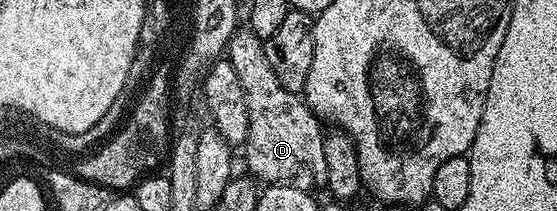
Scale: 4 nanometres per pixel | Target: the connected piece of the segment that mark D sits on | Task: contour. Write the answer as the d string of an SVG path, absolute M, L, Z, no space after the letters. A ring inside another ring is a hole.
M248 27L238 28L229 40L227 59L235 67L235 75L239 75L239 83L243 83L243 95L247 99L249 130L243 152L245 152L245 165L250 169L248 172L265 185L293 184L300 189L312 190L316 181L317 184L324 183L327 179L327 159L323 159L325 133L322 122L298 94L287 91L287 87L279 83L275 71L271 71L271 63L267 63L264 40L254 35L253 30Z

